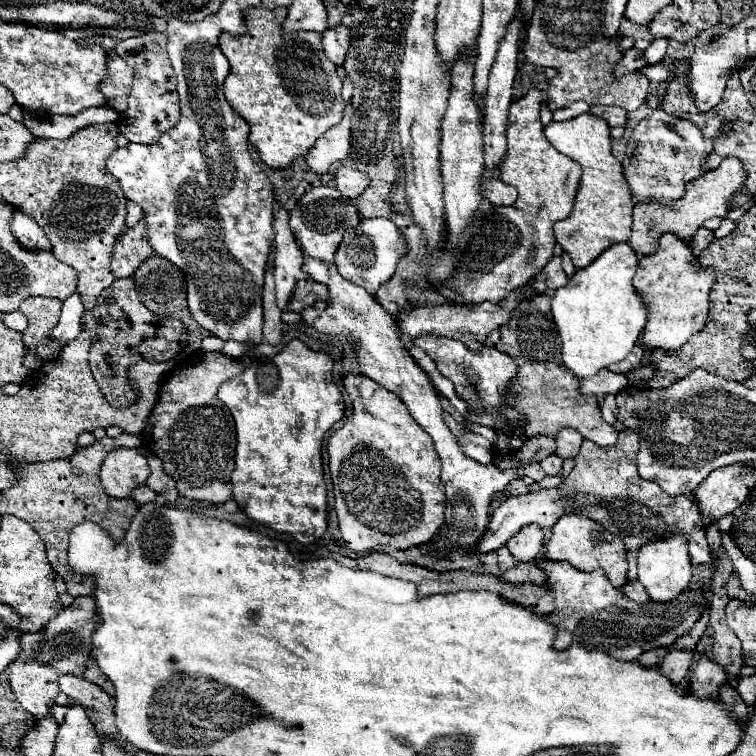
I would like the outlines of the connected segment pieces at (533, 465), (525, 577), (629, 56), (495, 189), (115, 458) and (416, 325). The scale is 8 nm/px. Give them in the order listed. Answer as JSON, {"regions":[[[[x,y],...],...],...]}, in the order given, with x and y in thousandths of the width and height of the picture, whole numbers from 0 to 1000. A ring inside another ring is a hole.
{"regions":[[[[710,610],[694,612],[694,615],[689,618],[689,626],[692,626],[692,628],[697,628],[697,631],[702,631],[705,636],[716,636],[716,634],[721,631],[721,623],[716,620],[716,615],[713,615]]],[[[681,745],[681,750],[668,755],[663,761],[663,766],[671,769],[671,771],[679,771],[679,774],[694,774],[694,771],[718,774],[721,771],[721,758],[705,745]]],[[[832,65],[832,67],[824,70],[821,81],[813,86],[811,99],[813,99],[813,102],[824,102],[824,99],[829,99],[829,97],[845,94],[845,91],[853,89],[853,86],[856,86],[856,83],[853,83],[848,67],[843,67],[843,65]]],[[[647,237],[639,247],[642,247],[642,255],[644,255],[647,266],[655,274],[679,271],[684,266],[684,250],[679,250],[676,245],[668,245],[663,237]]],[[[149,594],[134,618],[134,642],[152,660],[173,657],[176,647],[192,642],[197,631],[194,607],[181,594]]],[[[702,377],[673,388],[668,396],[657,401],[631,401],[631,403],[578,403],[578,406],[557,406],[557,409],[544,409],[533,411],[528,419],[528,438],[544,446],[554,443],[575,443],[575,446],[591,446],[591,448],[604,448],[610,451],[618,462],[626,462],[634,467],[642,459],[642,446],[668,430],[679,414],[679,409],[702,390]]]]}

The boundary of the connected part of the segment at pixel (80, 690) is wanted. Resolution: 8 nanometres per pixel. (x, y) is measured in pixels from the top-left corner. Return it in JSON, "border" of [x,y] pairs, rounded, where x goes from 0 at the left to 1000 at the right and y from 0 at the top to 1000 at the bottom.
{"border":[[[81,893],[78,911],[99,930],[107,930],[115,938],[118,951],[123,954],[131,975],[139,972],[149,978],[157,975],[152,962],[152,948],[149,948],[152,927],[147,919],[128,911],[128,906],[123,906],[120,901],[112,901],[112,896],[102,896],[102,893]]]}

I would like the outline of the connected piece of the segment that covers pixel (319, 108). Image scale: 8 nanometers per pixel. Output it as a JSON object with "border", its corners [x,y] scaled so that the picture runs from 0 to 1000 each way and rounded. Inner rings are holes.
{"border":[[[335,9],[324,15],[327,44],[308,49],[303,44],[292,44],[290,62],[295,73],[303,78],[306,94],[298,104],[295,120],[300,134],[308,139],[313,149],[329,163],[329,189],[340,194],[345,210],[364,221],[374,224],[382,221],[388,210],[403,208],[406,200],[417,192],[417,187],[440,165],[446,165],[454,155],[454,131],[451,131],[451,107],[446,104],[443,86],[430,75],[425,62],[422,44],[374,44],[377,28],[377,9],[372,12],[351,12]]]}

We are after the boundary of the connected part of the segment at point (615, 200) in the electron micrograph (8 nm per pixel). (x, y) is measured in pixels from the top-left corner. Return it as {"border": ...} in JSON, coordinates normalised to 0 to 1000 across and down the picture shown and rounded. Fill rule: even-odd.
{"border":[[[782,149],[763,152],[750,160],[729,160],[721,168],[721,181],[742,202],[755,208],[771,221],[769,245],[761,261],[758,279],[750,290],[734,295],[737,321],[755,337],[763,356],[776,353],[795,332],[806,329],[813,321],[832,319],[835,313],[835,276],[837,263],[832,245],[824,234],[821,216],[808,202],[808,179],[806,165]]]}

